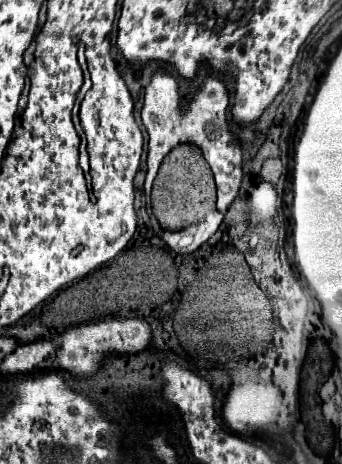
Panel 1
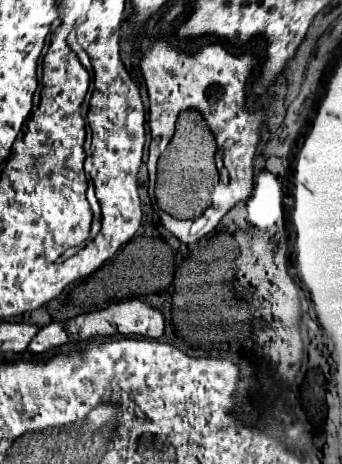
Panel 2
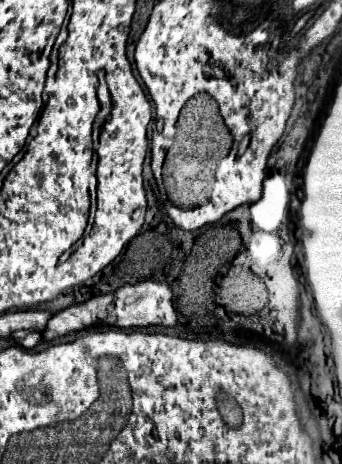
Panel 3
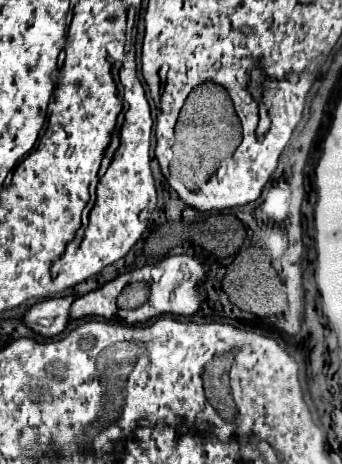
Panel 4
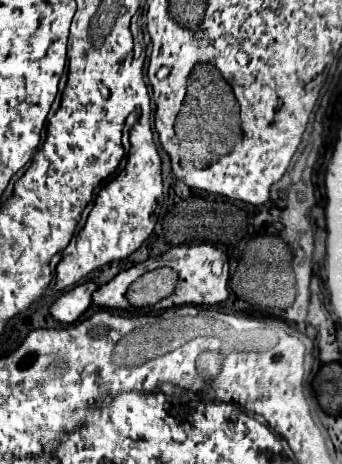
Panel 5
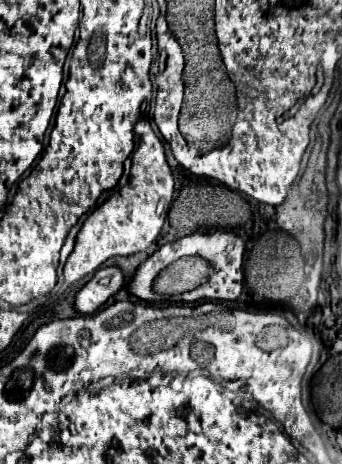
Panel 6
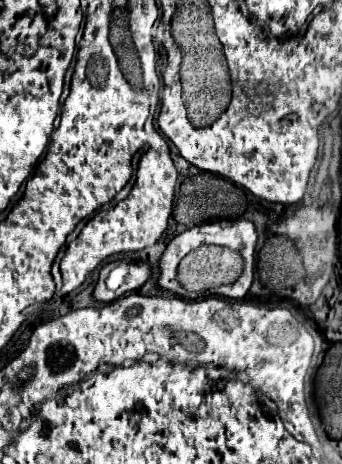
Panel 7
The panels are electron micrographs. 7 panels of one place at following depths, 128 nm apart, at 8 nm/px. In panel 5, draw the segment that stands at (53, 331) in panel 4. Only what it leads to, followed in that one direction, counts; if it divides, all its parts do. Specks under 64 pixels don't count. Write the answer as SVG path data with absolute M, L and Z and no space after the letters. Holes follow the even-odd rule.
M88 280L84 284L78 284L70 292L62 294L50 308L52 318L56 318L62 324L76 322L90 306L92 306L92 294L100 288L94 280Z

